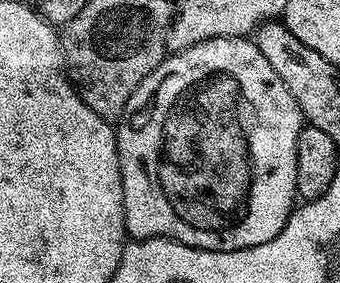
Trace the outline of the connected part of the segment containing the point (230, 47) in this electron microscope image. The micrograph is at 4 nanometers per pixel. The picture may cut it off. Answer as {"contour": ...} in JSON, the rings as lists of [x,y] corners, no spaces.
{"contour":[[[214,37],[190,49],[169,54],[144,78],[142,85],[134,89],[126,109],[115,124],[116,148],[120,158],[122,173],[122,193],[124,194],[124,230],[133,240],[176,239],[198,249],[211,251],[241,251],[254,245],[262,245],[274,237],[286,225],[288,216],[294,210],[296,194],[296,142],[302,126],[300,106],[290,97],[290,89],[282,85],[282,77],[274,73],[270,61],[261,53],[251,38]]]}

